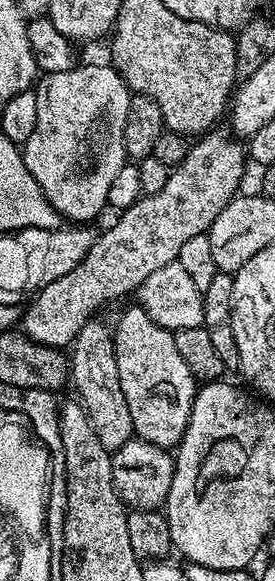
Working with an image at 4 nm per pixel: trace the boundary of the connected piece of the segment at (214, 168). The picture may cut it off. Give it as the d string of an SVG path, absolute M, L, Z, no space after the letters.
M209 131L203 134L189 148L186 159L182 159L182 163L172 169L170 179L166 179L166 187L162 187L158 195L143 196L138 203L123 210L117 216L120 218L105 233L101 232L97 236L94 247L86 251L86 259L82 259L82 263L78 263L74 271L39 289L27 302L28 310L25 308L22 313L22 332L25 337L37 341L40 345L49 345L59 350L71 346L84 324L97 316L96 308L99 305L104 305L107 301L116 301L127 293L135 294L140 284L150 279L150 275L154 275L154 271L159 271L166 267L166 263L179 258L182 247L189 239L208 232L214 219L218 219L218 215L222 215L222 211L231 203L233 197L241 192L240 180L244 177L244 161L246 162L245 146L227 132L216 132Z

